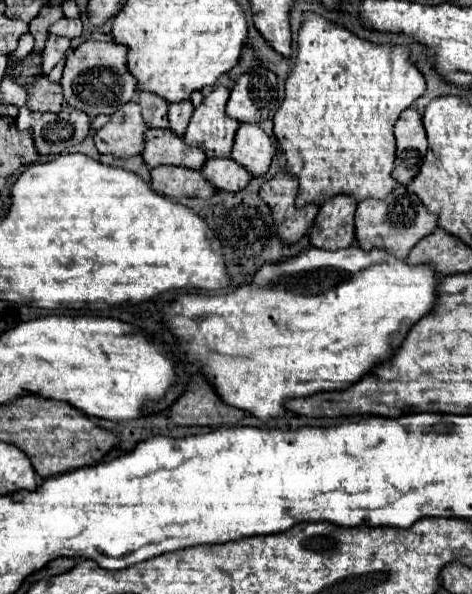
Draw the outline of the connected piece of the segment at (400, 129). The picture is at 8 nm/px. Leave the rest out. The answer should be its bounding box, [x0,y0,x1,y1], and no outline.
[394,107,428,185]

